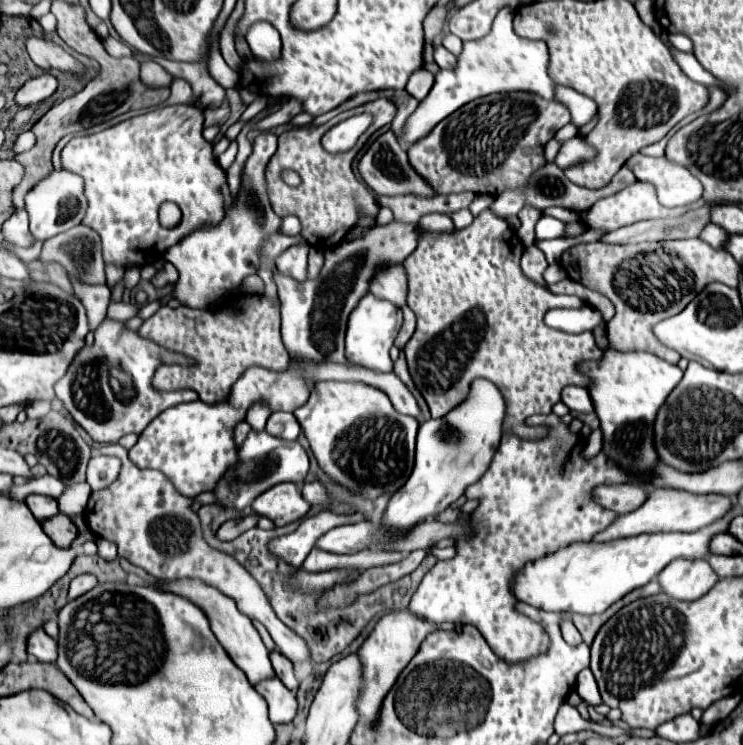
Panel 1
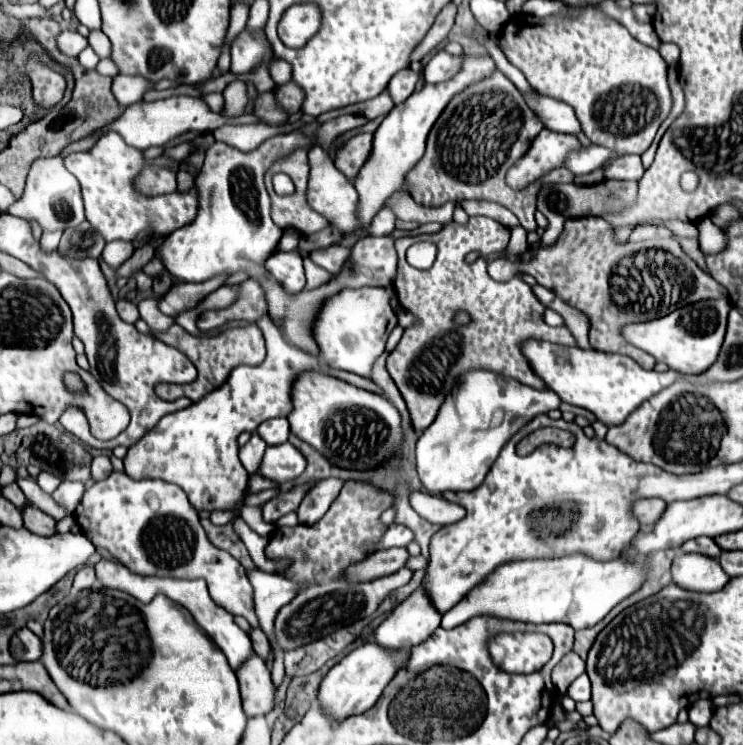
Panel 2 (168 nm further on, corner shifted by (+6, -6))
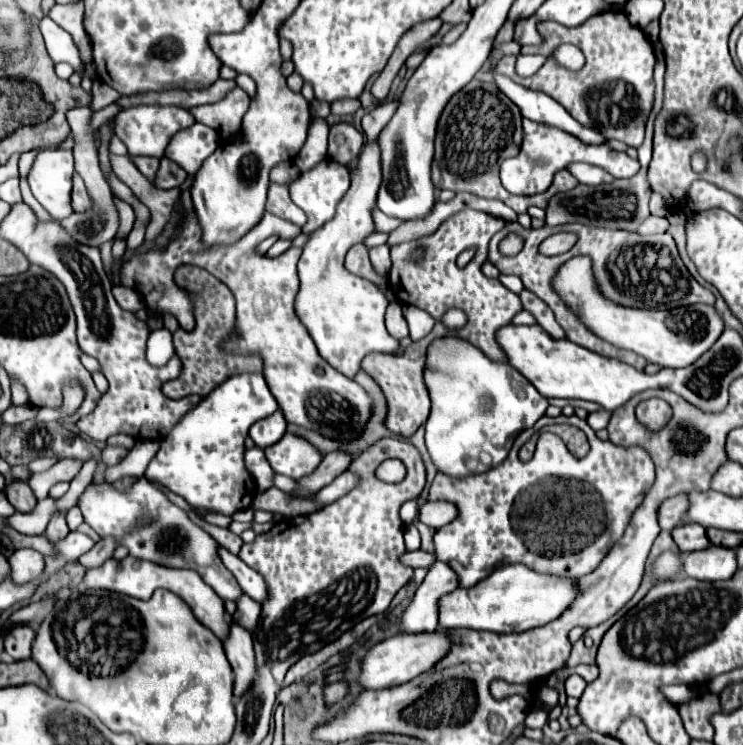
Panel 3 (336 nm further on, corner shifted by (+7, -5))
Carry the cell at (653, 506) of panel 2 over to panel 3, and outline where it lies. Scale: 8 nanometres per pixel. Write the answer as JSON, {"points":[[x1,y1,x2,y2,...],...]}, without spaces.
{"points":[[686,493,664,499,662,505,658,507,658,523,660,523,660,527,666,529,666,531,672,531,676,527,676,523,680,521,682,513,686,513,686,505,688,505]]}

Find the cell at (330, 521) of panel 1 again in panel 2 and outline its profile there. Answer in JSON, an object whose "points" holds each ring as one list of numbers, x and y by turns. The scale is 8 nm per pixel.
{"points":[[239,514,231,520,231,524,233,524,233,530,239,534,239,538,245,542,245,546,247,546,247,550,249,550,255,566,261,568,261,570,265,570,265,572,277,572,279,564,267,562,267,558,265,558,265,546,267,546,269,540,263,538,263,536,257,536,257,532,253,532]]}

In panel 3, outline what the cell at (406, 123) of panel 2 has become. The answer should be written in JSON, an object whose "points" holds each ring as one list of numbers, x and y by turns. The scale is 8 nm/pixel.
{"points":[[374,141,374,143,364,145,364,149,356,161,354,169,352,169,352,185,350,185,346,197,342,197,342,201,338,205,338,213,334,215,332,221,328,221,326,225,322,225,320,229,316,229,314,233,308,235,308,241,304,245,306,251,302,251,302,257,298,263,300,291,296,295,296,305,294,305,296,315,302,321,302,325,308,329,310,337,314,339,318,353,346,377,354,377,360,371,360,363,368,353,372,353,372,351,392,353,398,349,398,341,392,339,384,327,384,313,388,307,388,297,384,295,384,291,380,287,376,287,372,281,352,275,344,269,346,251,356,243,364,243,364,239,376,231,372,211,376,209,376,197,378,197,380,183,382,183,382,159,380,159,380,145,378,145,378,141]]}

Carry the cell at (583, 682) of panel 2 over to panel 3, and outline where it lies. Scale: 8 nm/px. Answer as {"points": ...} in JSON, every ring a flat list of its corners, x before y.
{"points":[[570,675,564,683,564,691,568,697,580,697,586,689,586,681,580,675]]}

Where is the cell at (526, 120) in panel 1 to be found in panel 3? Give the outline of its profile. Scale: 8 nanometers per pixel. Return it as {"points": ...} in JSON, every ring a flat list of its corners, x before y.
{"points":[[472,79,444,107,436,129,436,153,432,161,432,183,436,191,450,189,454,193,474,193,484,199,500,199,516,213,526,213,530,205,546,207,546,201,558,191,570,191,578,185,578,179,562,169,556,173,554,183,538,195,520,197,508,193,498,177,500,163,518,155,522,145,522,113,520,109,498,89,496,83]]}

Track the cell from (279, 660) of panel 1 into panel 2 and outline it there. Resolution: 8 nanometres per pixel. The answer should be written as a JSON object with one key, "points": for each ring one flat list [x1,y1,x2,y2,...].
{"points":[[251,628,251,630,249,630,249,638,251,638,251,644,253,644,253,650,255,650,263,660,267,660,271,646,269,646,269,640,267,640,267,636,263,634,263,630,261,630,261,628]]}

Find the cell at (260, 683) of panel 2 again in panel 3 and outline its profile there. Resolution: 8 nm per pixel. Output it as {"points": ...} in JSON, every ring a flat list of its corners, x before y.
{"points":[[232,623,230,637,224,641,224,651,234,669,234,697,240,699,252,687,256,677,256,657,252,647,252,635,246,633,246,629,238,629]]}

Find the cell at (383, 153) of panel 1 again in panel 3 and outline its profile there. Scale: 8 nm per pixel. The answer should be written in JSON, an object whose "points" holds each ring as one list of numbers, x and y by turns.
{"points":[[338,123,330,127,330,145,328,145,328,157,340,165,350,165,358,159,360,151,364,147,364,135,356,131,348,123]]}

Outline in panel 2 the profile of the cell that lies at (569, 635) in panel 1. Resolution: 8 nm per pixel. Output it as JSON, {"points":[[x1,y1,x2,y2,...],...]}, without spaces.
{"points":[[569,652,552,670,551,680,555,688,559,690,559,694,565,694,569,684,575,678,579,678,583,672,585,672,585,662,575,652]]}

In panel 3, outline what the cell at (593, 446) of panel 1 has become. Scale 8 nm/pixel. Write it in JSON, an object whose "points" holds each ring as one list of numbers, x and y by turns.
{"points":[[602,409,602,411,590,413,586,421,588,421,588,425,590,425,594,431,598,431,598,429,606,429,606,425,608,425,608,419,610,419,610,413,606,413,606,411]]}

